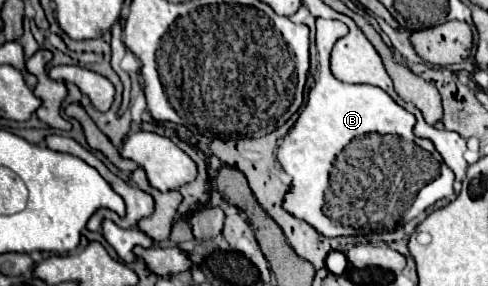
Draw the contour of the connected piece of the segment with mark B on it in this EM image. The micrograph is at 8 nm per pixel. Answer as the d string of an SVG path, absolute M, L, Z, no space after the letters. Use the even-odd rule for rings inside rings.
M321 64L319 78L309 90L303 112L277 150L283 170L293 178L289 196L283 204L285 210L309 222L317 232L329 238L399 228L405 212L423 186L437 176L455 180L455 174L443 164L433 142L417 138L413 126L415 116L401 108L387 92L369 84L355 86L339 82L329 66ZM331 166L333 182L329 182ZM323 204L329 216L323 212Z

